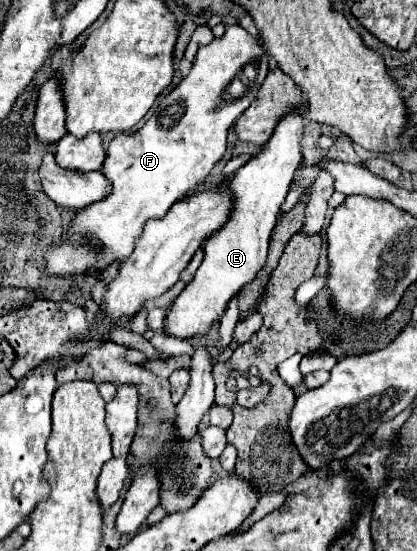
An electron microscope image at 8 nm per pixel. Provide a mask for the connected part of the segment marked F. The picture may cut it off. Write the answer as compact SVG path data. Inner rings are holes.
M229 24L221 38L199 48L191 72L155 104L147 124L135 134L115 136L103 164L103 174L113 182L113 192L107 200L79 210L67 238L47 252L47 272L75 274L87 268L101 270L113 260L125 260L133 252L135 240L141 236L147 220L163 218L177 200L195 194L205 184L211 168L223 158L229 128L255 100L269 72L265 58L259 40L239 24ZM247 64L251 64L257 74L251 82L245 80L245 94L223 100L229 84L235 76L243 74ZM89 240L103 246L99 254L87 246Z

